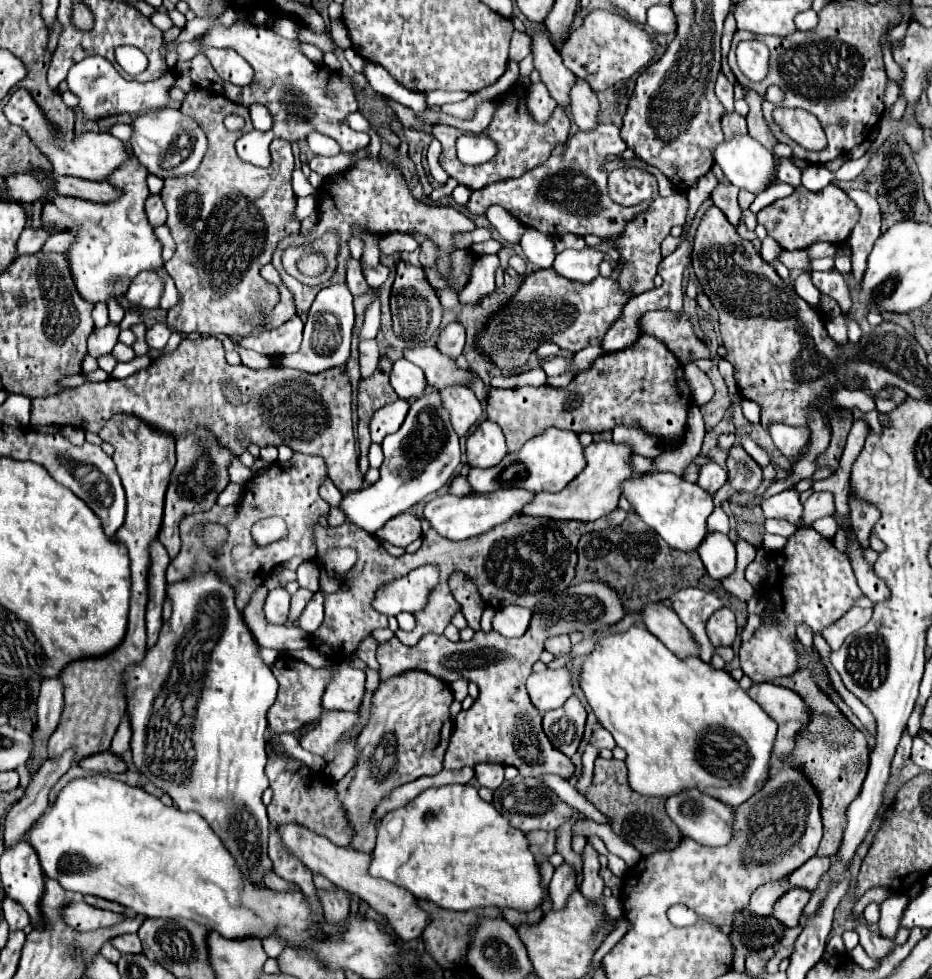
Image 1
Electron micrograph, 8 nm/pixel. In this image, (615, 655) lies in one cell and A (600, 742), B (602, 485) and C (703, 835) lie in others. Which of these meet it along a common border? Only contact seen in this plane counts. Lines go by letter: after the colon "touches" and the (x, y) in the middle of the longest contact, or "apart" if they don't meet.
A: touches (610, 733)
B: apart
C: touches (704, 793)

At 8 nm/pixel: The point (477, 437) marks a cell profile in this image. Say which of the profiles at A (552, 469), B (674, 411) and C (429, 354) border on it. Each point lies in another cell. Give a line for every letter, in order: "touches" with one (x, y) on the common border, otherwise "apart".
A: touches (490, 466)
B: touches (502, 432)
C: apart

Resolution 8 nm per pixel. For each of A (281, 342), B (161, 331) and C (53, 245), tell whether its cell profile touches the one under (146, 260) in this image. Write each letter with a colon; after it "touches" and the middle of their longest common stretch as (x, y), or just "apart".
A: apart
B: apart
C: touches (66, 231)

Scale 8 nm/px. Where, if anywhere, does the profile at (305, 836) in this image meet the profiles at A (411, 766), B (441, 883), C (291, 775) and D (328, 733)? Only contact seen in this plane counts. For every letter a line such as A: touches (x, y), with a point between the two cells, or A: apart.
A: touches (360, 851)
B: touches (387, 879)
C: touches (315, 832)
D: apart

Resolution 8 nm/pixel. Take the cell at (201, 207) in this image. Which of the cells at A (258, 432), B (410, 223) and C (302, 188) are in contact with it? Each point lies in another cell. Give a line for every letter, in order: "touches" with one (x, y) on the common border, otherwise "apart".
A: touches (213, 336)
B: touches (279, 241)
C: touches (291, 184)

